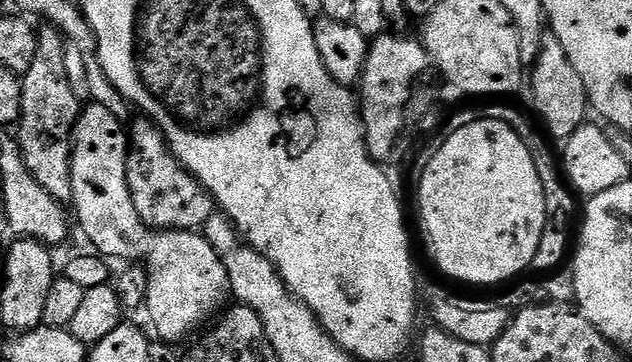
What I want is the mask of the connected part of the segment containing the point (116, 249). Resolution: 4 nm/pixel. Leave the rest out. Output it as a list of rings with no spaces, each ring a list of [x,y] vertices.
[[[107,106],[80,109],[73,131],[71,170],[74,176],[75,214],[83,234],[94,249],[108,259],[140,258],[147,267],[149,292],[145,314],[151,317],[164,343],[175,344],[186,334],[194,335],[206,318],[220,313],[219,305],[231,294],[231,285],[221,256],[194,230],[156,230],[146,226],[133,204],[127,179],[129,134]]]

